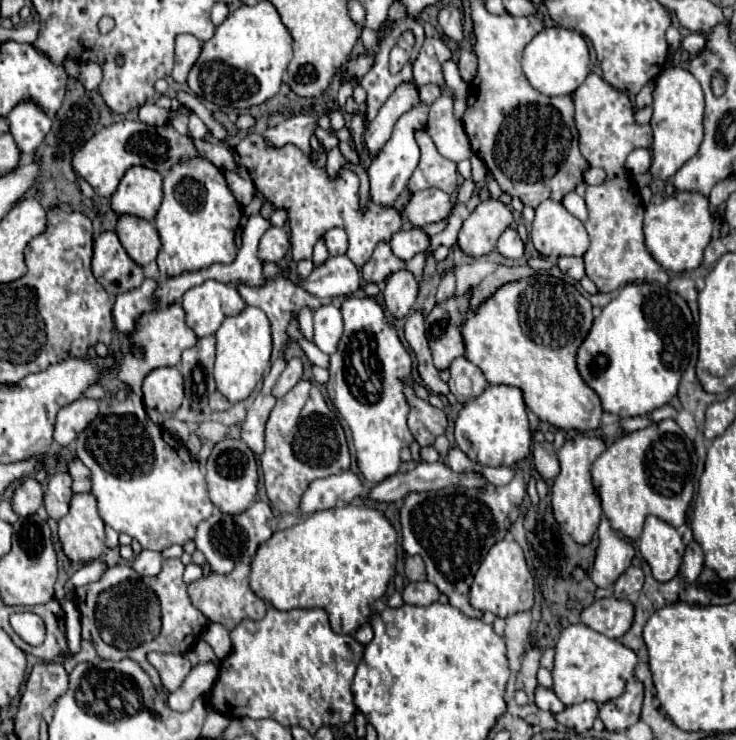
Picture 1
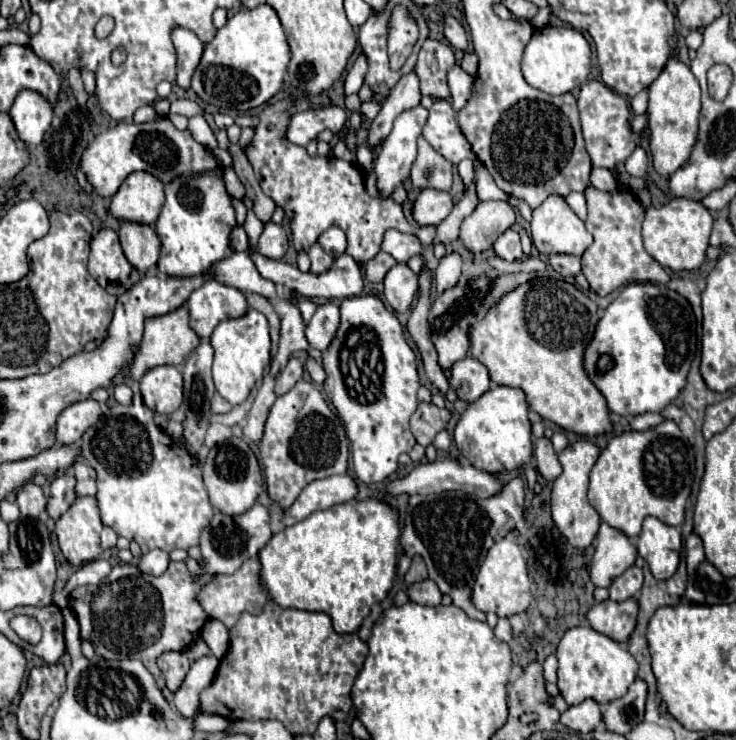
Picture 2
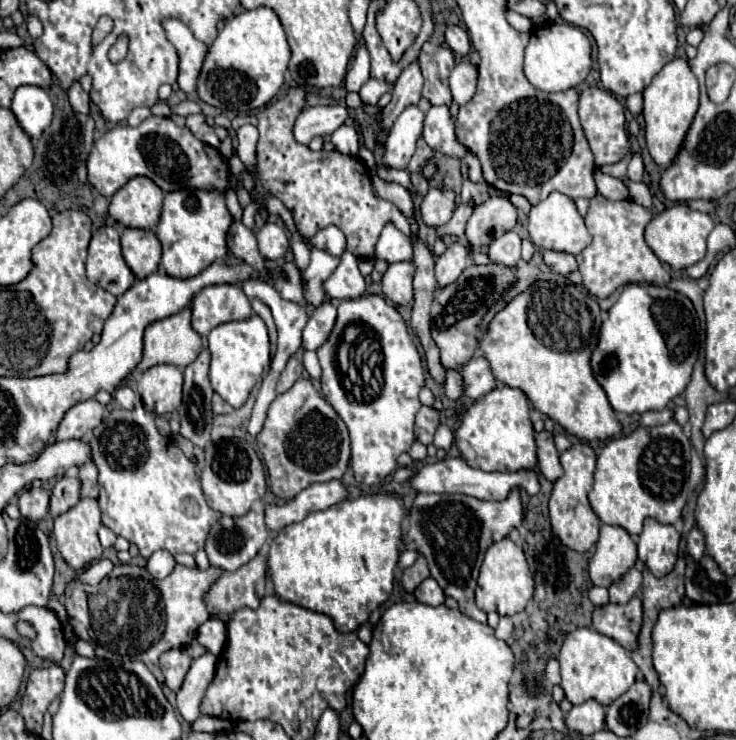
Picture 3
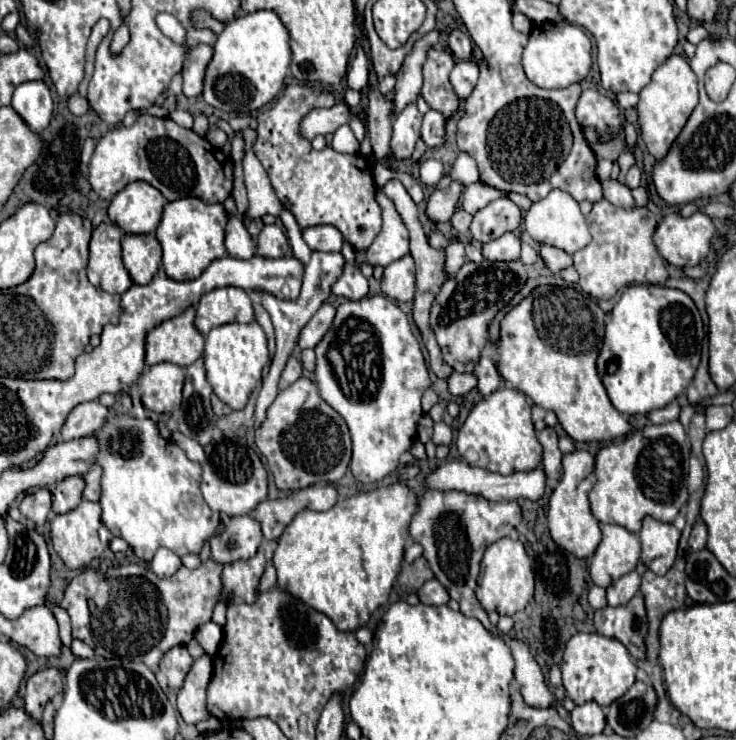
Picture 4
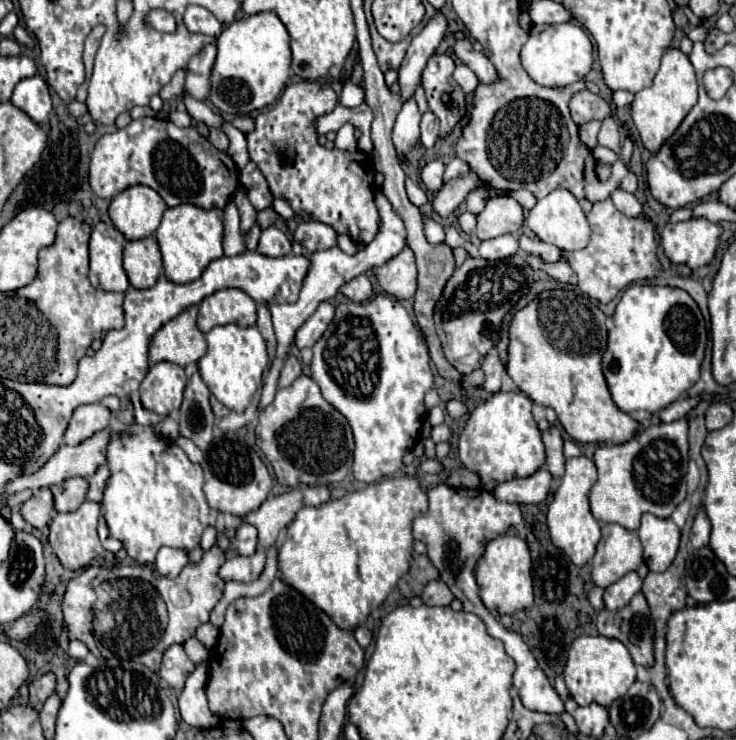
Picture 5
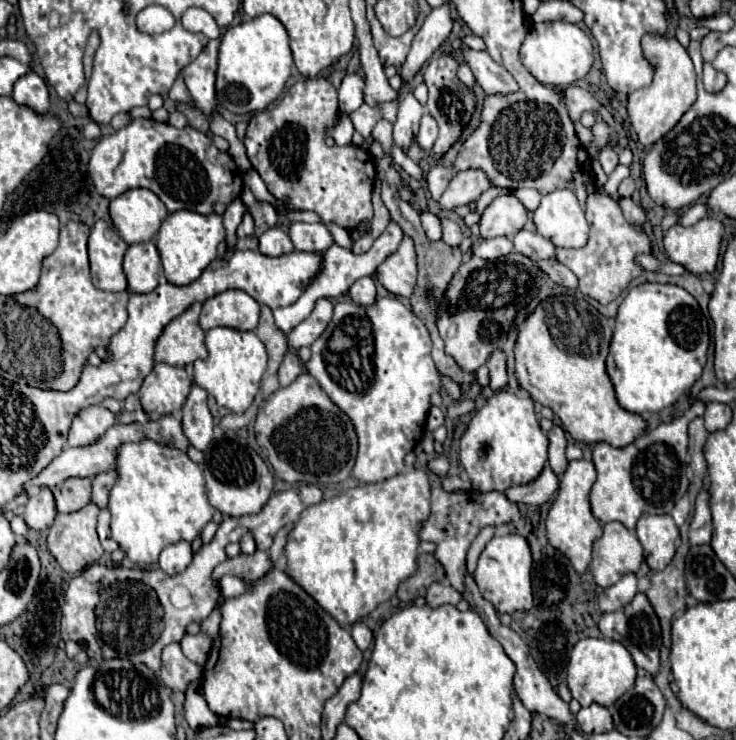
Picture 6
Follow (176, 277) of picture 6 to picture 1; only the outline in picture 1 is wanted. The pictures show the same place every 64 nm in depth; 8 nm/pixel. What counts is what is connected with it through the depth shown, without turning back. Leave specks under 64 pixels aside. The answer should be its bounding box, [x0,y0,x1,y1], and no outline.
[154,156,242,278]

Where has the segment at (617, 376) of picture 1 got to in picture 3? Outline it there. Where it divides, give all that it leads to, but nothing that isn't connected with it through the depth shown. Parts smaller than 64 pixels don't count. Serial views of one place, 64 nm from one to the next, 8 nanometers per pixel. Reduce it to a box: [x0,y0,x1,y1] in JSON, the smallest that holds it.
[590,284,698,412]

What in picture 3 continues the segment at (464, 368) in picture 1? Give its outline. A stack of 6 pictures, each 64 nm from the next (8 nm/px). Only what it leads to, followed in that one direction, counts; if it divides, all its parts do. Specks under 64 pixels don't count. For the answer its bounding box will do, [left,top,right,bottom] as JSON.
[458,354,496,400]

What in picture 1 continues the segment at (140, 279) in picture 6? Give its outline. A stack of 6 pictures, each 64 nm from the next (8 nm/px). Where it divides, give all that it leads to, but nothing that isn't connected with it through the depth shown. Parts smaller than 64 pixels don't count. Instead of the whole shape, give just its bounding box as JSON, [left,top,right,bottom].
[116,214,160,266]

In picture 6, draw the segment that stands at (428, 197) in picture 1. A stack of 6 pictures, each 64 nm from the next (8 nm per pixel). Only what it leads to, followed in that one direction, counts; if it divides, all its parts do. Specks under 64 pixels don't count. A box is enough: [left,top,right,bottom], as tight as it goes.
[438,170,492,210]

